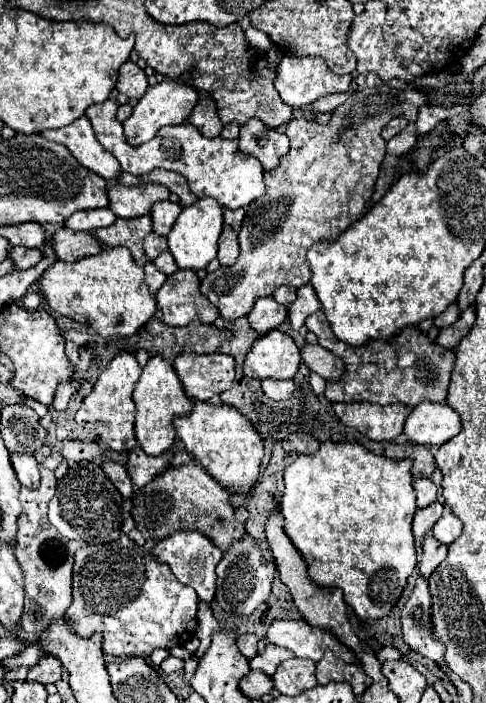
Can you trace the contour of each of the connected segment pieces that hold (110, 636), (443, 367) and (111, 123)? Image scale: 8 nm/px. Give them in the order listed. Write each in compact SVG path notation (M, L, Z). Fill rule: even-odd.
M127 535L117 541L103 545L85 545L75 553L73 571L73 603L65 613L65 619L73 623L75 633L87 637L93 633L103 633L103 651L115 657L147 657L155 649L171 649L175 645L185 645L195 637L197 629L197 601L199 597L191 587L179 583L165 563L159 563L149 551L139 547Z
M323 309L315 311L313 315L307 317L305 321L307 329L317 335L317 341L321 347L333 351L343 363L345 363L345 373L337 381L327 381L325 387L325 397L331 403L343 401L343 403L377 403L377 405L391 405L391 403L403 403L407 407L415 407L423 401L435 401L443 403L447 397L449 381L451 381L451 371L455 363L455 351L453 349L443 349L435 341L429 339L427 333L423 333L417 325L407 325L403 327L395 337L387 341L369 341L361 347L353 347L349 343L343 343L337 339L337 335L331 331L331 325L323 313ZM413 351L415 353L415 363L407 369L401 369L397 365L397 359L401 353Z
M111 97L99 105L91 105L85 111L85 115L89 117L99 143L119 161L123 171L135 177L149 175L153 169L177 172L187 179L191 191L199 199L213 197L221 207L229 207L229 209L247 207L251 201L255 201L265 193L261 163L251 155L243 155L239 151L237 139L223 139L223 137L207 139L191 123L183 123L173 127L161 127L151 141L135 147L135 145L129 145L125 139L123 125L117 119L117 109L119 109L119 103L117 99Z

